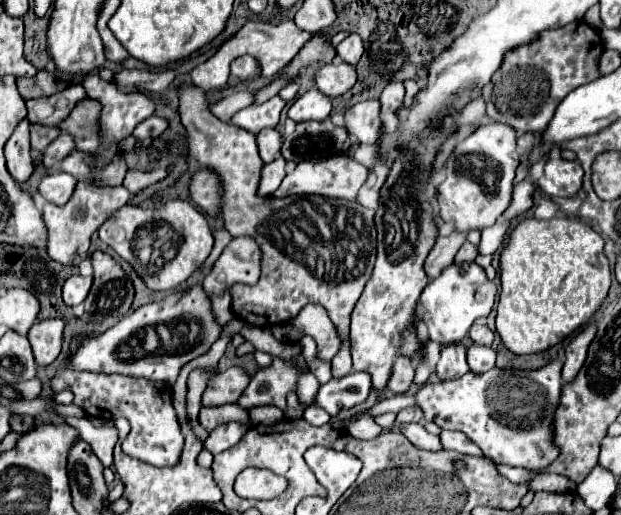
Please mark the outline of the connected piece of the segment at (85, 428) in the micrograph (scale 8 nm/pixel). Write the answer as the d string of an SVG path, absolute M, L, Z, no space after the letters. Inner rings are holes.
M65 417L65 420L79 432L79 437L90 443L96 457L102 461L104 467L112 465L112 449L116 445L116 427L112 423L104 427L94 427L87 419Z

